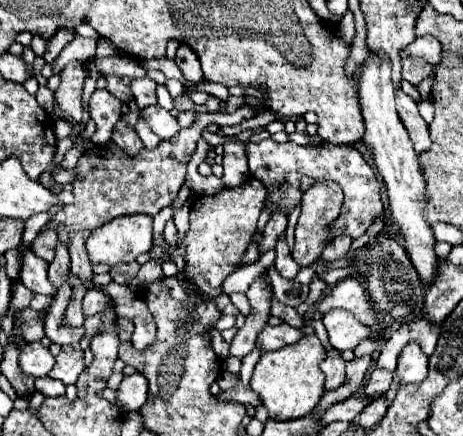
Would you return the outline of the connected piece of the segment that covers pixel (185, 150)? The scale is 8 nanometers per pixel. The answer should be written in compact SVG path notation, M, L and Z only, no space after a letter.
M248 105L240 107L236 113L204 113L198 115L198 121L182 129L178 135L174 135L168 141L160 141L156 149L142 149L138 155L130 157L120 147L108 147L108 145L94 145L90 151L80 155L74 173L76 179L72 183L74 187L74 203L64 205L40 231L52 229L58 231L58 227L64 227L66 233L78 233L78 231L94 231L100 225L112 221L120 215L134 215L134 213L146 213L156 215L162 207L170 205L178 189L184 183L186 177L186 165L196 149L196 141L202 137L202 129L210 123L222 125L240 125L244 119L254 117L256 111Z

